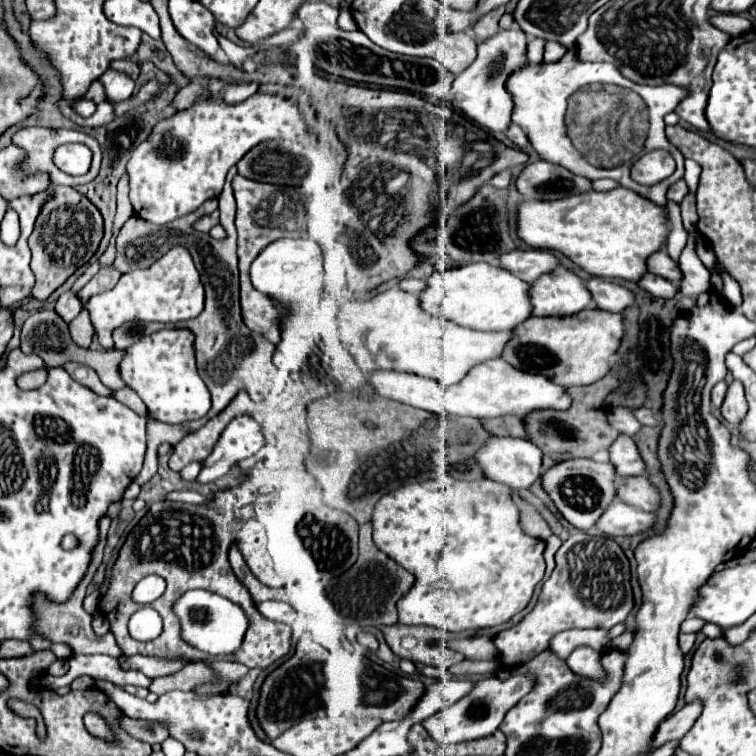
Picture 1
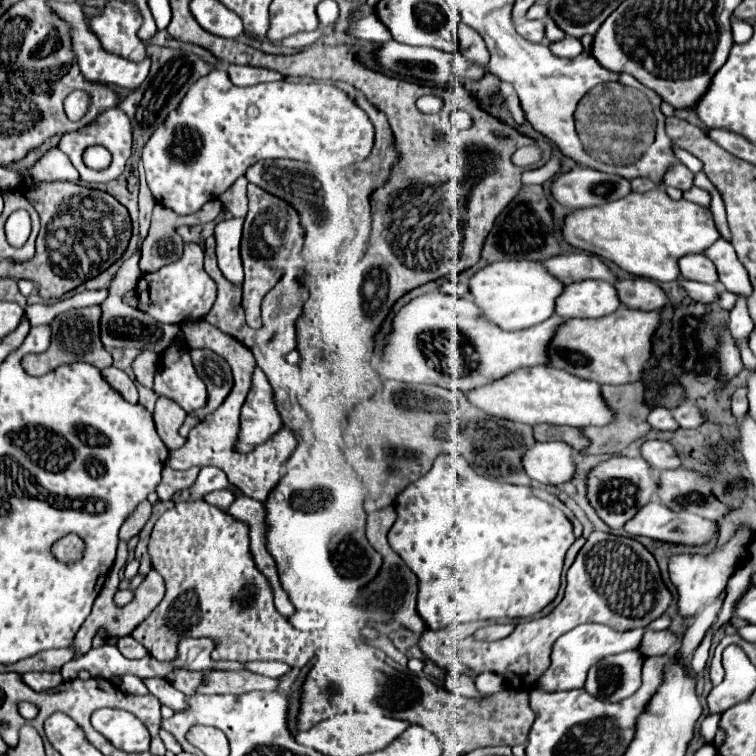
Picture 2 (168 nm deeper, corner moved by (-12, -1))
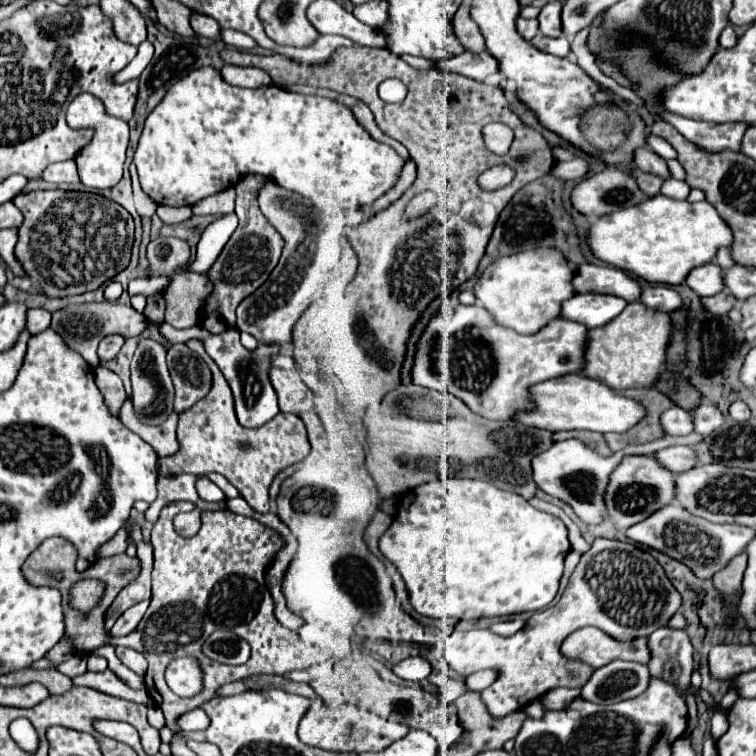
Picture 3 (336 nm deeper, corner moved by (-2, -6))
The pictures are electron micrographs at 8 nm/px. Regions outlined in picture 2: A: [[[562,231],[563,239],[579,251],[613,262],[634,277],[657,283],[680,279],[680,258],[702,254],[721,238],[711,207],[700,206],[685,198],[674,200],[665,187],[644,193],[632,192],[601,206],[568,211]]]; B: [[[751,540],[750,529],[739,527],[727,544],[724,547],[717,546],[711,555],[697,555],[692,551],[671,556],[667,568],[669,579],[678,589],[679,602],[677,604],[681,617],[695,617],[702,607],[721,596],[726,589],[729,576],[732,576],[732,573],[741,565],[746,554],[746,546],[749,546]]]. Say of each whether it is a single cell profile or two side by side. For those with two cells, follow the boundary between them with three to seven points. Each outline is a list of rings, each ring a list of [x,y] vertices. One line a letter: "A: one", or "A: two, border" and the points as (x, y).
A: one
B: one

